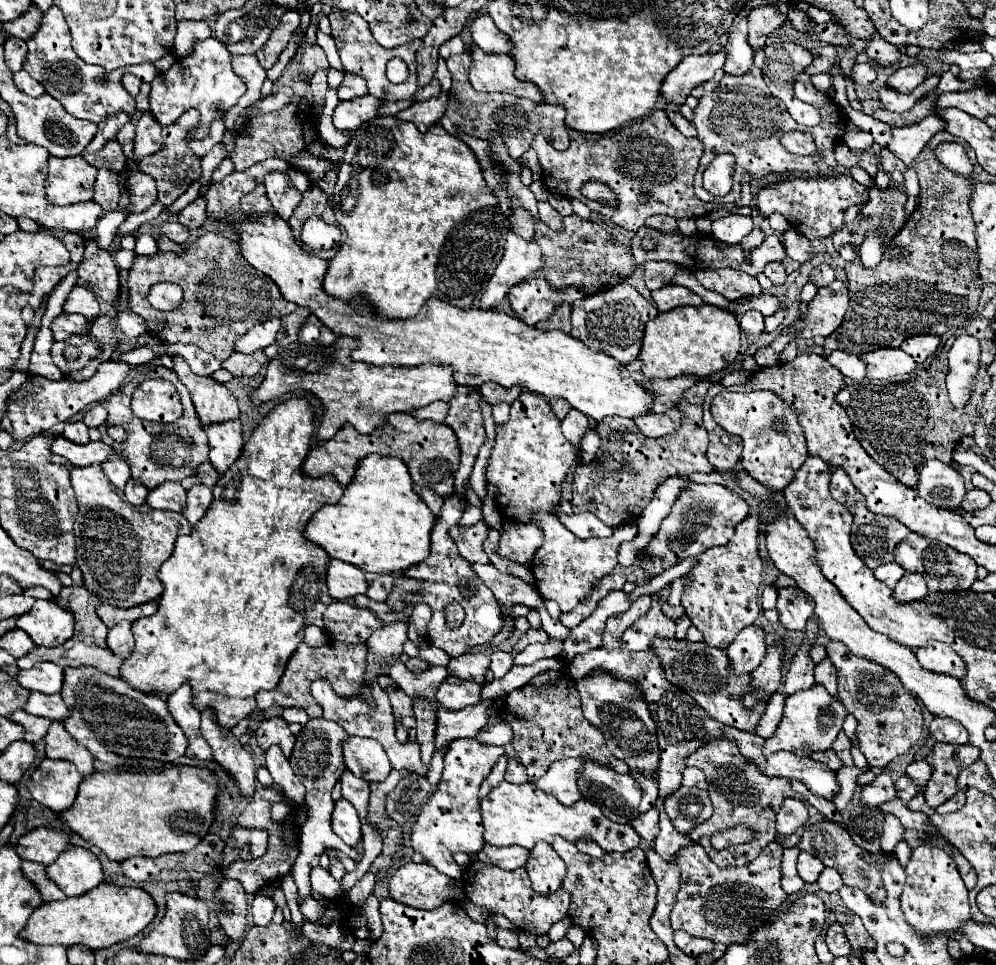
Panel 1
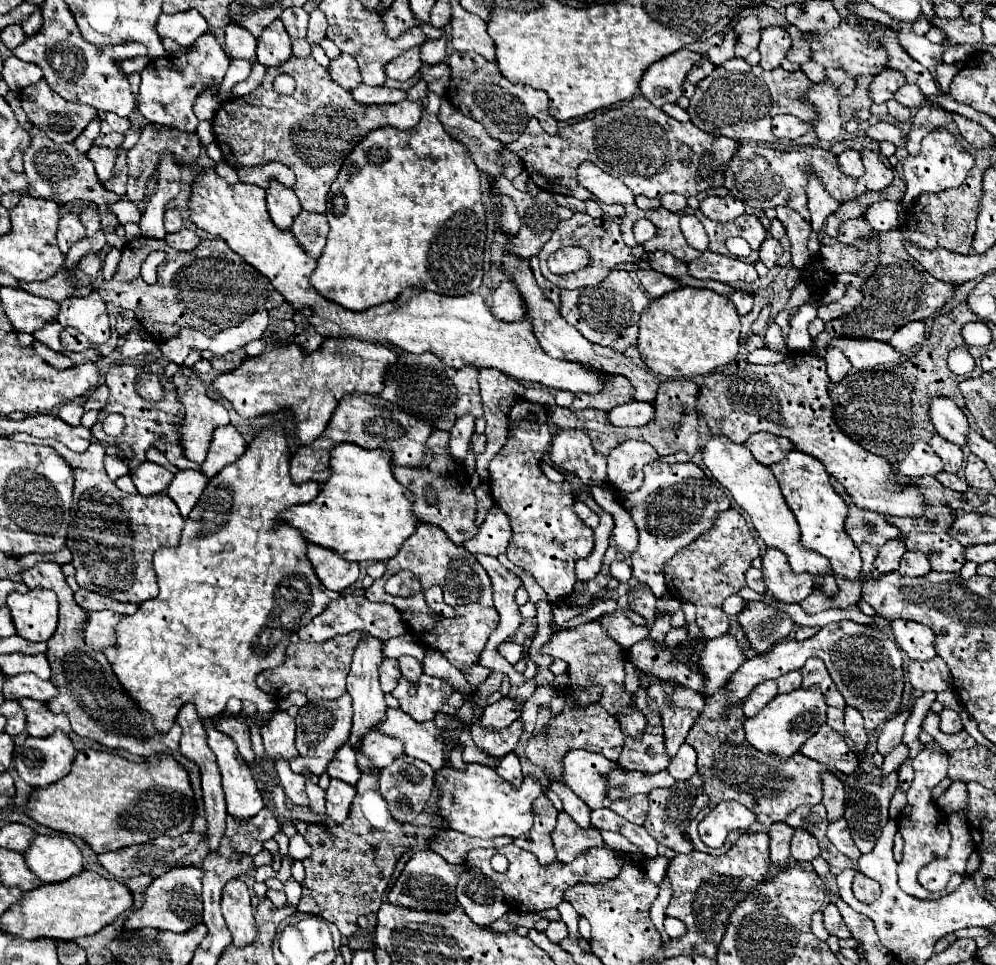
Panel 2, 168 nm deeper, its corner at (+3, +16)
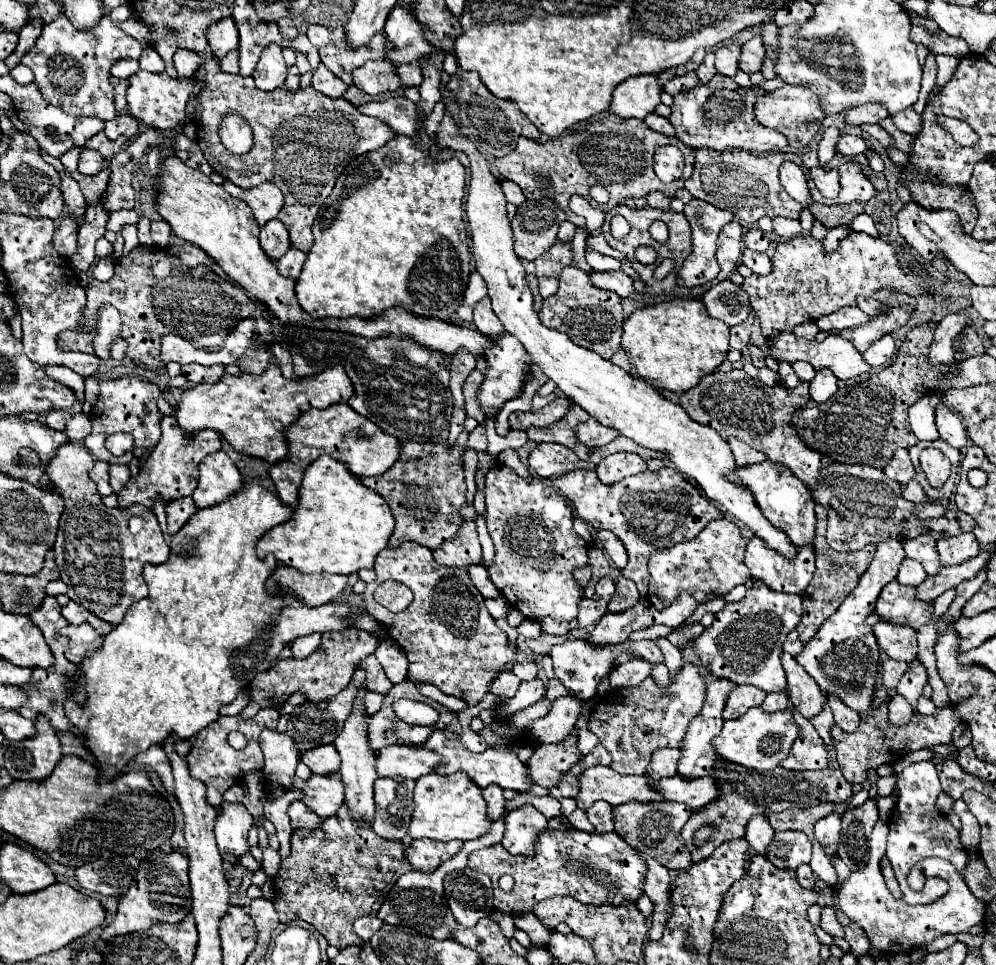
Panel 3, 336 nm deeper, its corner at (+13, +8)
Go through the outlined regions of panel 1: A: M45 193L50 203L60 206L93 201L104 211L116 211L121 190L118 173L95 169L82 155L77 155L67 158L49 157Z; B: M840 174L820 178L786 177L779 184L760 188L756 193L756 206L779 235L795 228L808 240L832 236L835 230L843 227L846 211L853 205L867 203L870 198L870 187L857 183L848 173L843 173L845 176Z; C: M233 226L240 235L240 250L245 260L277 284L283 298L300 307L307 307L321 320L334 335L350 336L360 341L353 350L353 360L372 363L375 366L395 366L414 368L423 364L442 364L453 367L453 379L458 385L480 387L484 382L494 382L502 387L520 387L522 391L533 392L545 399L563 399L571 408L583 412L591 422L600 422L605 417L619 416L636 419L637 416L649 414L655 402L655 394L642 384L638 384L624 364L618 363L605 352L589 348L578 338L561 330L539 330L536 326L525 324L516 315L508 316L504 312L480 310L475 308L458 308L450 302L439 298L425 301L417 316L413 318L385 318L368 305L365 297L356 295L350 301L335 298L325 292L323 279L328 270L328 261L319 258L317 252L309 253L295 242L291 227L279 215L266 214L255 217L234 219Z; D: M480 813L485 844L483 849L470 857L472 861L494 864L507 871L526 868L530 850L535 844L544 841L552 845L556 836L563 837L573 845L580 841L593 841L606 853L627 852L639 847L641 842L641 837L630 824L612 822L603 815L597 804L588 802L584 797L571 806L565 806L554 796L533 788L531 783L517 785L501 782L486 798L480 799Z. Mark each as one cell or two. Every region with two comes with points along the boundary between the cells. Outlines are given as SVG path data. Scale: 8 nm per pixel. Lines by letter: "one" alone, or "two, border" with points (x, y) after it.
A: two, border (98, 169), (93, 184), (92, 200)
B: two, border (767, 216), (778, 212), (792, 227)
C: one
D: two, border (485, 843), (488, 842), (491, 845), (497, 846), (515, 844), (525, 847), (529, 851)

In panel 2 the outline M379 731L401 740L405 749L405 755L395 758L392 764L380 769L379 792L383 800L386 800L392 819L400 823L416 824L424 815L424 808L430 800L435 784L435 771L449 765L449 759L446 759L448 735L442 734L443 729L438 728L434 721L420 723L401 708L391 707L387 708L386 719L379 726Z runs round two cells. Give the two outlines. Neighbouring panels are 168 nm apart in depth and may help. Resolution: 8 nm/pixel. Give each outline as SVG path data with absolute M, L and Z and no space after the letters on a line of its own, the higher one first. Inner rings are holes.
M389 707L379 731L401 740L405 755L426 762L434 771L449 765L449 759L446 759L448 735L442 734L443 729L434 721L420 723L401 708Z
M402 755L395 758L392 764L380 769L379 792L386 800L388 811L392 819L400 823L416 824L417 820L424 815L424 808L430 800L434 782L435 771L426 762Z

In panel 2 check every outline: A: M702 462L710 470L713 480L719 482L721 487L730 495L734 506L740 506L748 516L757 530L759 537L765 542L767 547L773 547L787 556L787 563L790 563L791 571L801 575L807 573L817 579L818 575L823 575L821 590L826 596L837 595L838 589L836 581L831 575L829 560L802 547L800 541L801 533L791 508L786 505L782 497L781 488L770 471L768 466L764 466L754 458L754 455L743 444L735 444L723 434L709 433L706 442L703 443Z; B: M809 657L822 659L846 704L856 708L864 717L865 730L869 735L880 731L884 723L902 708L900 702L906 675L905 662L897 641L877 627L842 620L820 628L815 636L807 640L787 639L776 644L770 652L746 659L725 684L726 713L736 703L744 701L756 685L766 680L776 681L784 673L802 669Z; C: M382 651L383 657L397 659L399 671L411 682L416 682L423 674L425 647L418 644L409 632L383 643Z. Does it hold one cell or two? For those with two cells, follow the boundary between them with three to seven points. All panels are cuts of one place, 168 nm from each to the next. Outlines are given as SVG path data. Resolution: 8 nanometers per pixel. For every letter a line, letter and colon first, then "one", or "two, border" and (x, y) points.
A: one
B: one
C: two, border (397, 659), (402, 654), (408, 654), (421, 665)

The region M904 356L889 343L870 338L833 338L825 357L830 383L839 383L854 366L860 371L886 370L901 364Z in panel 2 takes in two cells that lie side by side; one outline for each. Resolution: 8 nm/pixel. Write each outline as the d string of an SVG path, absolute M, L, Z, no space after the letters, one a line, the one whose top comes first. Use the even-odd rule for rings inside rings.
M833 338L828 347L839 348L850 364L860 371L897 367L904 358L889 343L870 338Z
M827 347L825 364L830 383L841 382L853 367L852 364L850 364L850 360L846 359L846 355L844 355L839 348L833 347Z

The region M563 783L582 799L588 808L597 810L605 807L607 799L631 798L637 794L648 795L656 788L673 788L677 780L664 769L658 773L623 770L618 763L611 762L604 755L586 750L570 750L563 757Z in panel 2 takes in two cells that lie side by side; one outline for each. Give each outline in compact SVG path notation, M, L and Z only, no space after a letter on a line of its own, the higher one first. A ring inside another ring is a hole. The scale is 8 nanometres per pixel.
M570 750L563 757L563 783L582 799L588 808L605 807L608 792L608 775L618 769L604 755L586 750Z
M620 766L608 775L607 799L631 798L637 794L648 795L656 788L673 788L677 780L664 769L658 773L623 770Z

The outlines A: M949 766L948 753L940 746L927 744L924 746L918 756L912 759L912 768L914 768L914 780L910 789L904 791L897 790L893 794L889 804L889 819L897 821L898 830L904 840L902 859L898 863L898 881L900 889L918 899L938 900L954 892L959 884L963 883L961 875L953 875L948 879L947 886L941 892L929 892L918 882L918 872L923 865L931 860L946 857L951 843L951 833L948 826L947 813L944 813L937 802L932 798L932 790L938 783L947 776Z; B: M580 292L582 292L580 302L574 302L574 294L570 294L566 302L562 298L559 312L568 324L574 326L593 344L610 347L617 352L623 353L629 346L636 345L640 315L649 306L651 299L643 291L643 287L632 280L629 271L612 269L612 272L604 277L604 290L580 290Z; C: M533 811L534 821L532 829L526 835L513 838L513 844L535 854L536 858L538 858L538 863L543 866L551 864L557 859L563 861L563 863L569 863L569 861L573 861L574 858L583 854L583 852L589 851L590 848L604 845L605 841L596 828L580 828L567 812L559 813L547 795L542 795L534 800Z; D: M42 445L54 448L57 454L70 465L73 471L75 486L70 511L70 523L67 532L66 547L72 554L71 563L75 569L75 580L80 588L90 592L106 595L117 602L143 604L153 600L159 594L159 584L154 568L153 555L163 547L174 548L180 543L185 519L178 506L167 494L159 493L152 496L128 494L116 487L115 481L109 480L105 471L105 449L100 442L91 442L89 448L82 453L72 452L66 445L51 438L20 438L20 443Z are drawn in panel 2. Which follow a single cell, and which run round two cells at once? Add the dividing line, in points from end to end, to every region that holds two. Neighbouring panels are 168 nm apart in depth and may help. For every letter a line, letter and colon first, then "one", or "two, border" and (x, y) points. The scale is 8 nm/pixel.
A: two, border (905, 793), (906, 800), (897, 821)
B: one
C: two, border (559, 813), (550, 837), (557, 858)
D: one

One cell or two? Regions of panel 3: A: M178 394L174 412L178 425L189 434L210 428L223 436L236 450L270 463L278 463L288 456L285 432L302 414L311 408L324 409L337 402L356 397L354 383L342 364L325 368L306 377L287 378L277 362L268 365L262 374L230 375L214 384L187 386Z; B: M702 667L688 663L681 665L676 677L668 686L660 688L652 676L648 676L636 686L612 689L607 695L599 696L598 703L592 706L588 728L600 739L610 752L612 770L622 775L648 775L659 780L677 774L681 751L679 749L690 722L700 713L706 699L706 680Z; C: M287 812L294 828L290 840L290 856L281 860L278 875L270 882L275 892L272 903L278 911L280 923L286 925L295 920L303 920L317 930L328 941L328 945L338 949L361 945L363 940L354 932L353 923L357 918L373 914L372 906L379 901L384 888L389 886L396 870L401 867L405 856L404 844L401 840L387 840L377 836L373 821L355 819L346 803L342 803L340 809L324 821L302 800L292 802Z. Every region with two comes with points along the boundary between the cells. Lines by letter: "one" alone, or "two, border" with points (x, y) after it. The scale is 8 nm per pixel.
A: one
B: two, border (678, 748), (665, 747), (657, 750), (651, 756), (650, 763), (646, 768), (647, 774)
C: two, border (322, 821), (320, 825), (312, 829), (306, 827), (294, 829)

